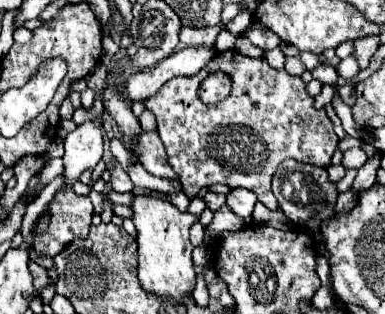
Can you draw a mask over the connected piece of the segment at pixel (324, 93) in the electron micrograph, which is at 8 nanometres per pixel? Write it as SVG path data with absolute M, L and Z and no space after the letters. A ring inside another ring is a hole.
M323 84L321 93L317 97L315 97L314 107L316 109L320 109L326 103L331 103L335 92L336 88L329 84Z

